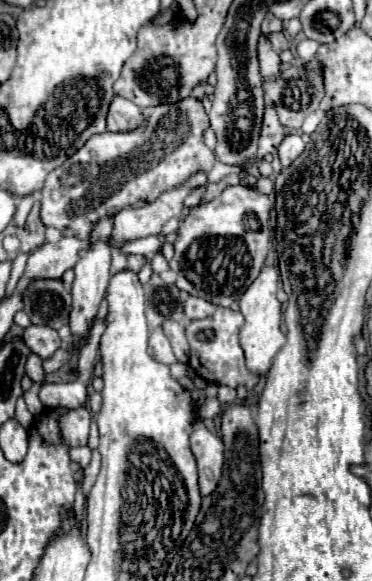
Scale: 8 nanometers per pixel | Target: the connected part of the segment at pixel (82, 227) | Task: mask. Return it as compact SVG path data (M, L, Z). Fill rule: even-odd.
M188 97L172 105L152 107L152 137L148 125L130 133L92 135L88 143L54 169L42 187L40 219L66 237L86 239L92 225L104 215L116 215L136 201L154 201L164 191L186 181L194 171L210 171L216 155L202 143L208 115L196 99ZM174 139L174 149L172 149Z

